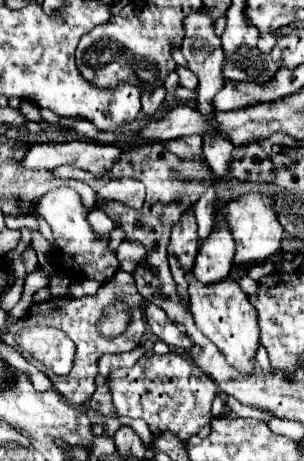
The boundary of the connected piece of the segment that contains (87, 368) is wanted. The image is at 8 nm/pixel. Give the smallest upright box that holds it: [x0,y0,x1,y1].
[19,271,145,405]

